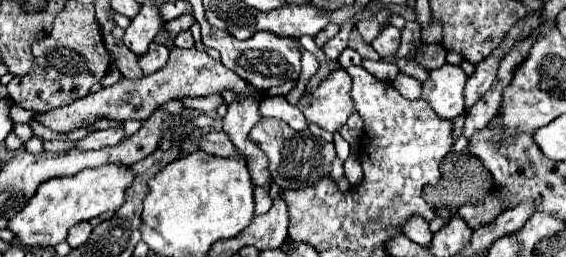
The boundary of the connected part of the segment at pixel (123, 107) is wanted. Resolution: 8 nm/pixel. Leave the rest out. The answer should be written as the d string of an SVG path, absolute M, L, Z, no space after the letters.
M171 48L169 62L165 70L153 72L149 76L143 76L141 80L127 80L101 88L97 94L89 94L77 102L71 102L69 106L59 106L57 110L49 110L45 114L37 116L37 122L45 124L47 128L55 132L71 132L75 128L81 128L85 122L95 122L97 118L113 118L113 120L147 120L159 106L163 106L169 100L175 98L199 98L199 96L211 96L219 94L223 90L231 90L235 94L241 94L245 90L247 82L241 80L233 70L223 66L219 60L213 60L207 52L201 52L197 48L183 50L183 48Z

